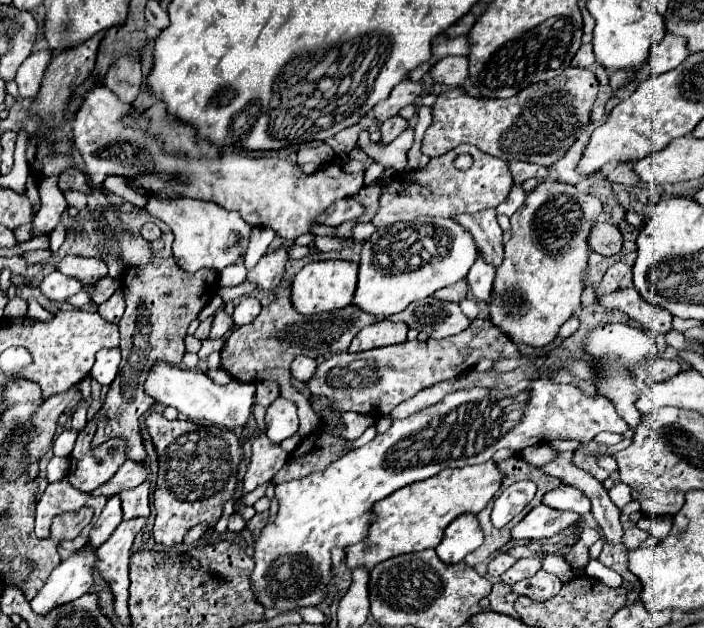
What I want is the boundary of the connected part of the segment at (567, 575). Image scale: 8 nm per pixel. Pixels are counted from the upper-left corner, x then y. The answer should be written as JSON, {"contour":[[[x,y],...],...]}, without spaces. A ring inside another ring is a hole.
{"contour":[[[546,555],[546,557],[544,557],[542,567],[544,567],[548,573],[556,575],[562,583],[566,583],[568,579],[572,579],[572,577],[574,577],[572,569],[564,563],[564,559],[562,559],[562,557],[556,557],[556,555]]]}

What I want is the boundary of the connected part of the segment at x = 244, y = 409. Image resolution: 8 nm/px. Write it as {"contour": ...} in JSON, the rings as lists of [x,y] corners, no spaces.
{"contour":[[[158,361],[152,371],[148,371],[148,377],[144,381],[144,391],[162,405],[170,405],[178,409],[186,419],[194,423],[212,423],[226,429],[244,427],[252,403],[254,403],[254,383],[242,383],[242,381],[230,381],[228,385],[216,385],[208,375],[202,371],[190,371],[186,367],[174,367],[166,361]]]}

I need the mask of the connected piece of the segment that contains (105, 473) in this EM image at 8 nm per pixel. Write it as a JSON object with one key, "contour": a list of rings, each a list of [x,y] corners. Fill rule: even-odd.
{"contour":[[[88,421],[88,425],[80,431],[74,451],[70,453],[70,471],[68,481],[84,493],[94,491],[96,487],[104,485],[108,479],[114,477],[114,473],[120,469],[120,465],[126,461],[122,443],[116,439],[106,441],[98,449],[90,451],[90,441],[94,437],[96,425]],[[112,445],[120,445],[118,451],[112,451]]]}

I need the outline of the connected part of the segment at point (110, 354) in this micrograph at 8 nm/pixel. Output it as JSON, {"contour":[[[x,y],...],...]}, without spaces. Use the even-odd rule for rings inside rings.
{"contour":[[[100,349],[96,353],[96,363],[90,371],[90,377],[100,385],[110,385],[118,373],[120,365],[120,349]]]}

